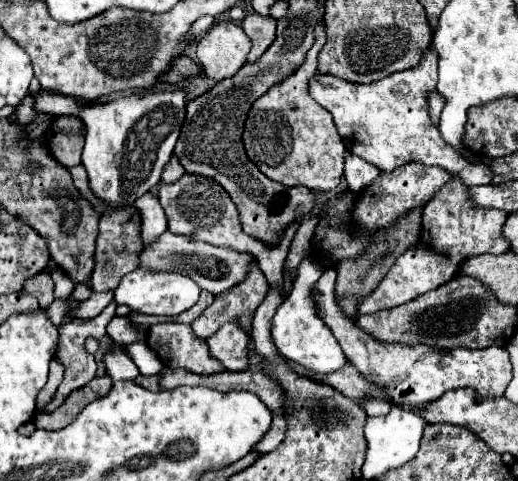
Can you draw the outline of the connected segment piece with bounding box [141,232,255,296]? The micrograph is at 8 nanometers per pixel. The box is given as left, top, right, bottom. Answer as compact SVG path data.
M165 232L153 246L149 246L141 252L141 266L151 268L151 270L173 270L173 272L187 274L191 280L195 280L203 290L211 292L213 296L223 294L229 288L241 284L247 278L253 262L255 262L255 256L251 256L251 254L237 252L231 248L211 246L197 238L177 236L177 234L169 234L169 232Z

